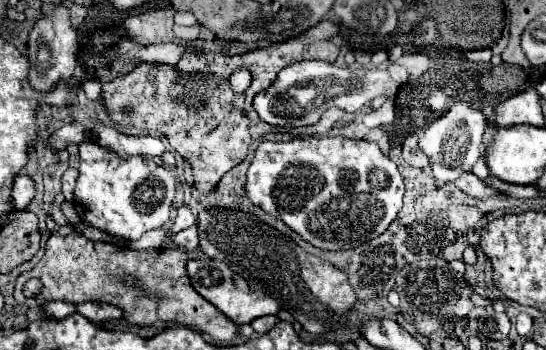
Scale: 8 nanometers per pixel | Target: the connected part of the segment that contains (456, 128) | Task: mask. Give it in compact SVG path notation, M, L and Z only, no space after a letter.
M456 102L442 118L434 120L426 128L416 130L412 135L418 138L419 149L430 158L430 168L434 178L440 184L452 184L464 172L470 172L476 160L480 158L484 130L486 130L484 114L466 102Z

